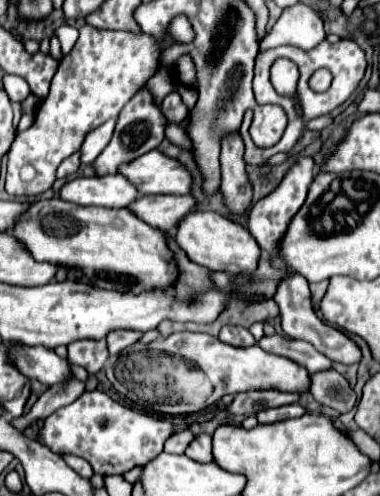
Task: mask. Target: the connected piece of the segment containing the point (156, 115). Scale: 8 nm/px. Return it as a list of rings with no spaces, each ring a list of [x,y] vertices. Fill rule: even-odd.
[[[142,88],[120,112],[118,116],[118,124],[114,130],[114,136],[110,140],[110,144],[104,148],[104,152],[96,158],[94,166],[96,166],[96,174],[104,176],[104,174],[116,174],[120,164],[132,162],[138,156],[146,154],[148,150],[154,150],[160,146],[160,142],[164,140],[164,126],[166,126],[166,118],[162,114],[162,106],[154,102],[154,96],[148,88]]]

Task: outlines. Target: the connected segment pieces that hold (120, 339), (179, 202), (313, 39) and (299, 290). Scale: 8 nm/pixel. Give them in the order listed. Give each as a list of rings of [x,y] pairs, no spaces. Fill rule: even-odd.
[[[112,330],[106,336],[106,342],[108,342],[110,354],[118,354],[120,350],[136,344],[140,338],[142,338],[142,334],[136,332],[136,330]]]
[[[140,196],[132,206],[128,206],[146,224],[158,230],[176,228],[178,220],[194,208],[194,198],[186,196]]]
[[[296,4],[282,12],[270,34],[260,42],[260,50],[268,50],[282,44],[292,44],[302,50],[310,50],[326,38],[322,20],[304,4]]]
[[[292,276],[292,278],[286,278],[280,286],[278,286],[278,292],[274,296],[274,300],[278,302],[280,306],[280,318],[282,318],[282,330],[288,338],[294,338],[294,340],[306,340],[310,342],[318,352],[326,354],[332,362],[340,362],[344,366],[350,366],[350,364],[356,364],[360,362],[362,358],[362,352],[358,348],[358,344],[348,338],[344,332],[340,332],[338,328],[332,328],[330,324],[324,324],[316,312],[312,310],[312,304],[310,304],[310,292],[308,292],[308,282],[302,278],[302,276]]]

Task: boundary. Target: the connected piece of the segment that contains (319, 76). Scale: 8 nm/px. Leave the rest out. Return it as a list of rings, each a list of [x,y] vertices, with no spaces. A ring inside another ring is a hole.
[[[322,68],[314,72],[309,80],[309,86],[316,92],[326,91],[332,81],[332,74],[329,70]]]

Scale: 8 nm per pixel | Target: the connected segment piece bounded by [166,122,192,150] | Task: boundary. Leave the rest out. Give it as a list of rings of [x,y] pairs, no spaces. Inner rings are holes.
[[[168,124],[166,126],[166,138],[178,146],[182,146],[184,150],[190,150],[190,140],[188,140],[188,134],[186,134],[186,128],[180,128],[178,124]]]

